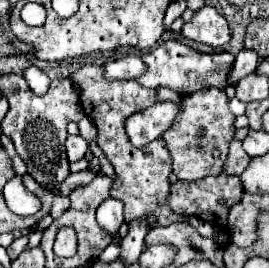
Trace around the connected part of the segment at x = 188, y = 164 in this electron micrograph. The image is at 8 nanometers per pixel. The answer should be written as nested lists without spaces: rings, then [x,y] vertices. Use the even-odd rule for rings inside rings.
[[[211,87],[203,89],[199,93],[191,93],[189,97],[183,99],[183,113],[179,113],[179,121],[163,133],[163,139],[167,143],[167,149],[171,151],[173,157],[173,173],[183,179],[183,181],[197,181],[199,171],[221,171],[225,155],[227,155],[227,145],[233,139],[235,127],[233,127],[233,113],[227,107],[229,99],[223,89]],[[205,129],[205,135],[199,139],[197,131]],[[213,151],[219,151],[221,157],[215,159]]]

